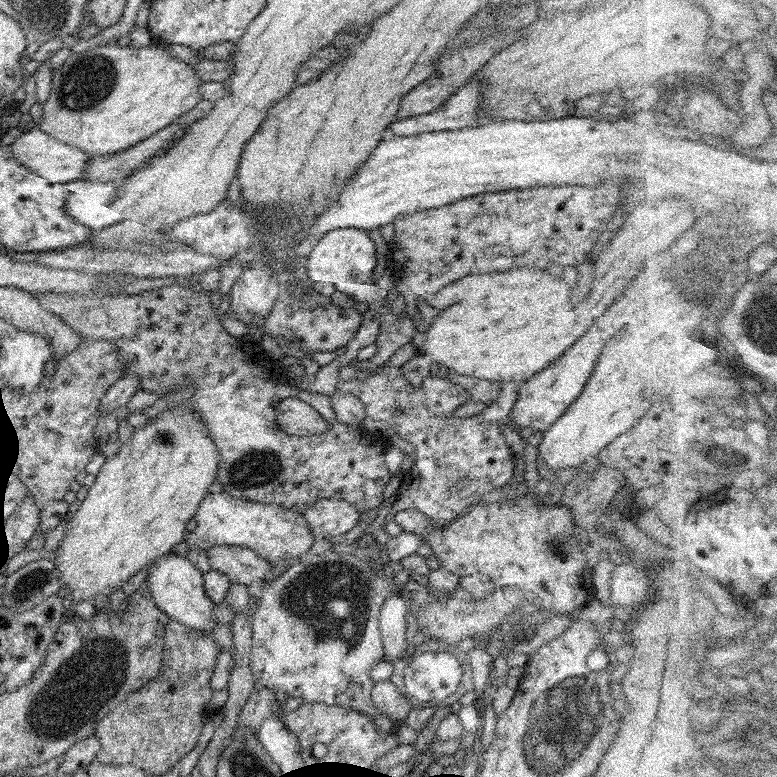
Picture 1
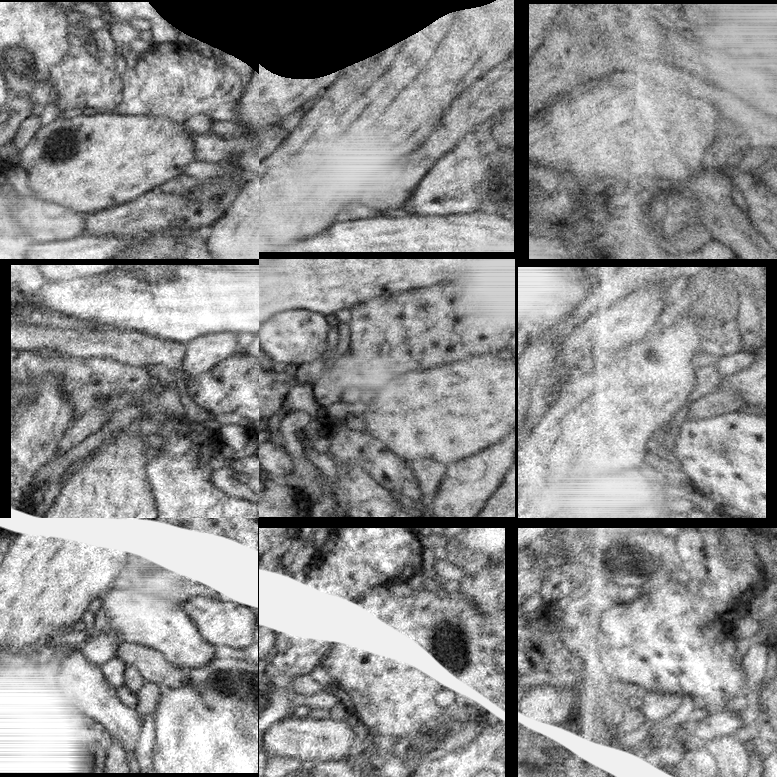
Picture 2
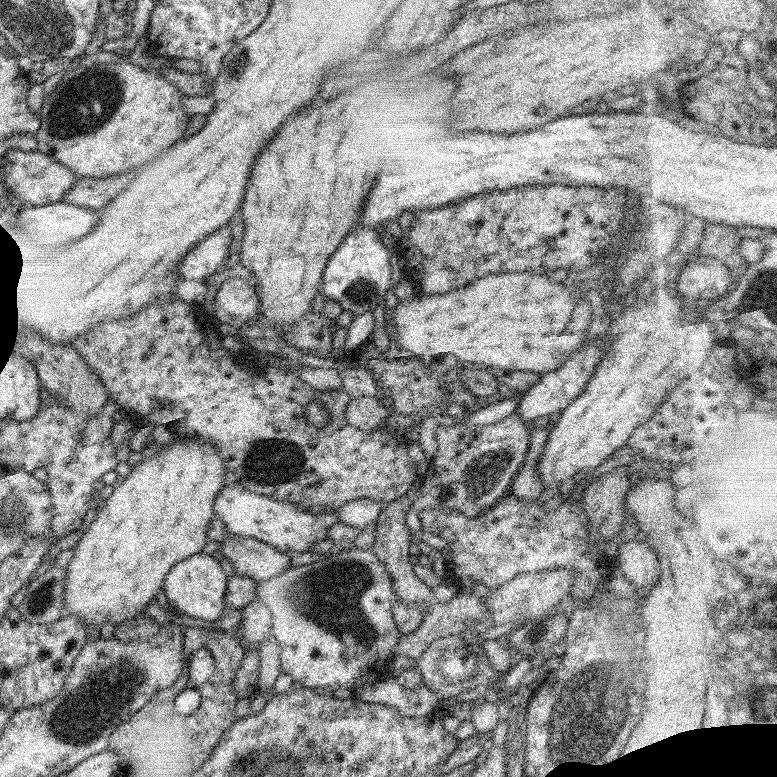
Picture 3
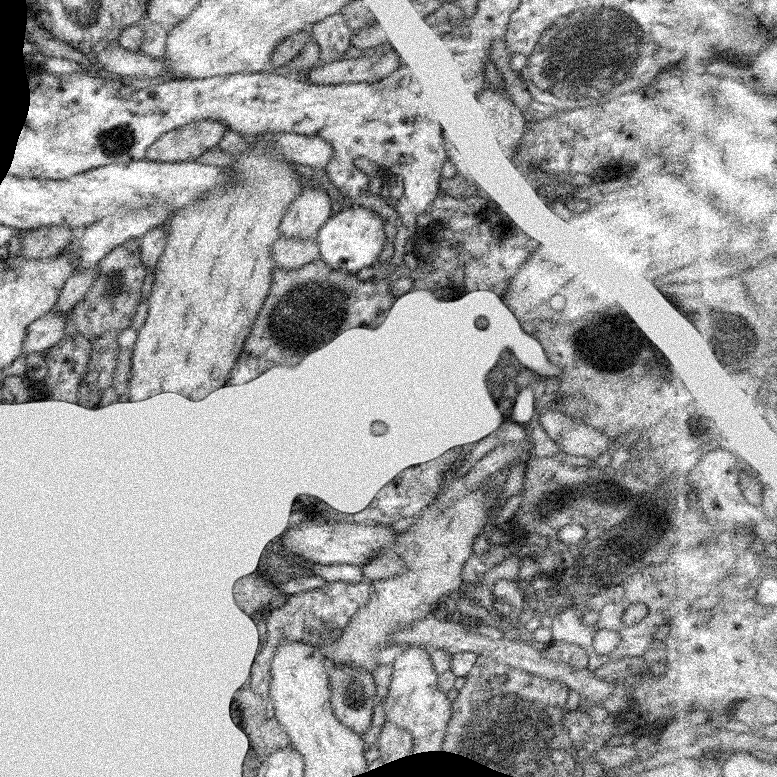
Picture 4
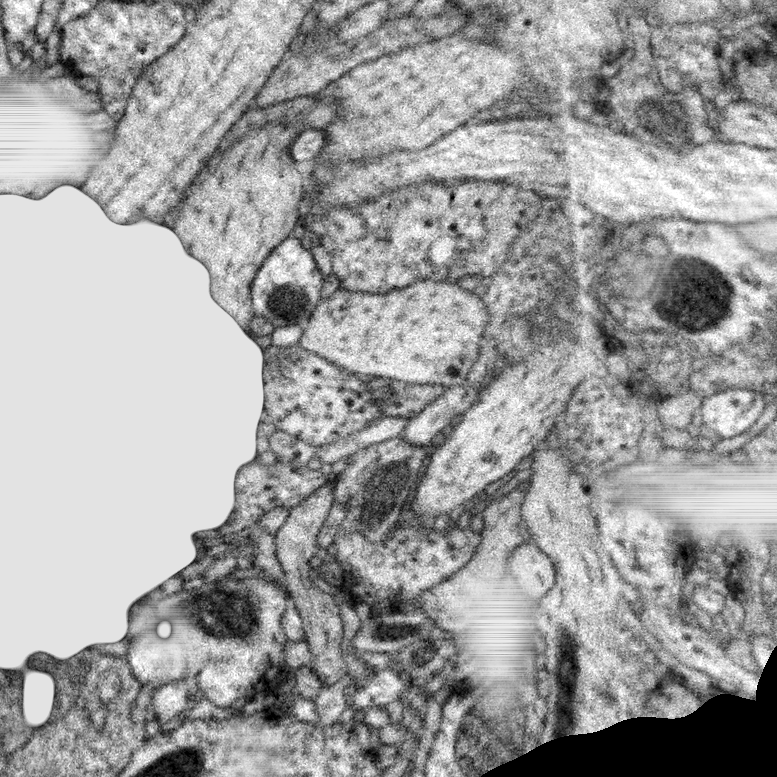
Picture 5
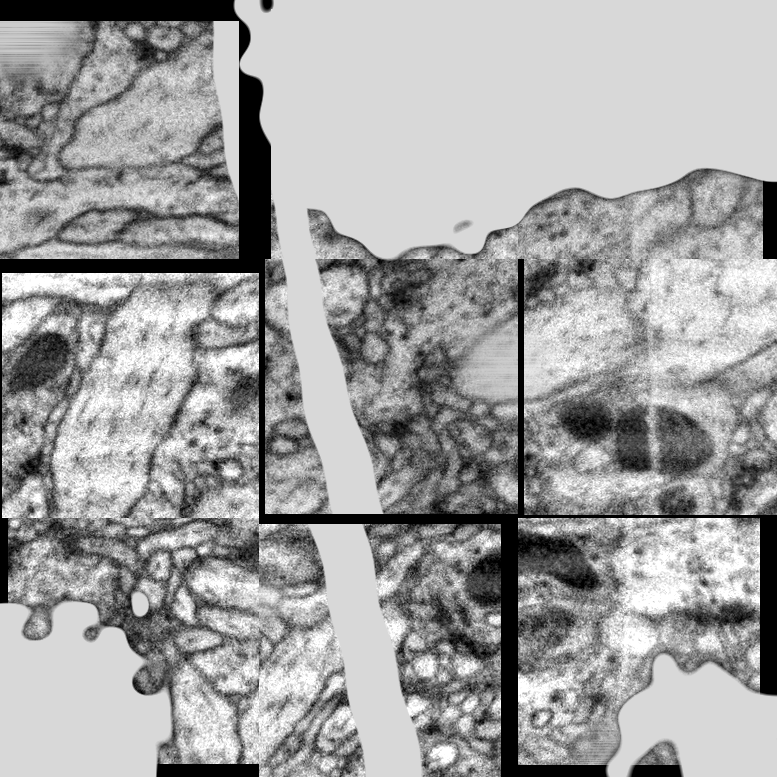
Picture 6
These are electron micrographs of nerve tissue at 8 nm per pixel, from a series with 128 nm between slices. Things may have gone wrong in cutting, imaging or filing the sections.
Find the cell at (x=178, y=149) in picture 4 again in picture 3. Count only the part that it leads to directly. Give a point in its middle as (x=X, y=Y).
(x=39, y=180)

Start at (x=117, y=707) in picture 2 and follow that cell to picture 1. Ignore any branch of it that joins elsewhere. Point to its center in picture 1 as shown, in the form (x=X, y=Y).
(x=175, y=585)

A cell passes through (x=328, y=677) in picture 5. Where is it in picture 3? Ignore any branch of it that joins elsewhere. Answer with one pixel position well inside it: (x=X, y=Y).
(x=392, y=540)

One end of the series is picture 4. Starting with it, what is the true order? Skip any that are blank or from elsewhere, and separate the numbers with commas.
4, 6, 2, 1, 3, 5

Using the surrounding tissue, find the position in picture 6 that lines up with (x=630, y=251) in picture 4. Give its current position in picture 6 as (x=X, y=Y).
(x=582, y=346)

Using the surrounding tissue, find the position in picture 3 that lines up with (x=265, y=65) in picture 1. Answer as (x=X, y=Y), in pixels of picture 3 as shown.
(x=266, y=75)

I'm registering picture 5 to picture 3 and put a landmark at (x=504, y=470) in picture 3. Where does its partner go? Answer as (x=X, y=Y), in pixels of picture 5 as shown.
(x=405, y=481)

